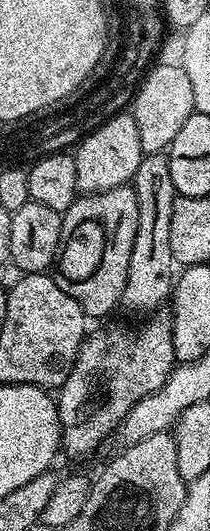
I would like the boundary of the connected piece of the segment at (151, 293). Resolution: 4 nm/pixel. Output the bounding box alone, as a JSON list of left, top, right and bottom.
[121,154,176,311]

